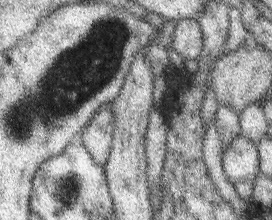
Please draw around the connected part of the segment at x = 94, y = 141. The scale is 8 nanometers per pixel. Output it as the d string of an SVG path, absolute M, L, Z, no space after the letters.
M108 107L106 110L102 110L96 113L92 118L92 121L83 129L79 142L86 147L91 153L93 160L96 160L99 164L104 165L108 159L112 141L113 141L113 129L115 128L112 108Z

